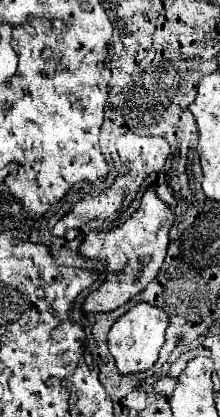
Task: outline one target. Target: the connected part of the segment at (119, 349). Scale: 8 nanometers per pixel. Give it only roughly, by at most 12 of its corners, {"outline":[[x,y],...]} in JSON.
{"outline":[[139,302],[109,330],[119,372],[149,370],[167,314]]}

